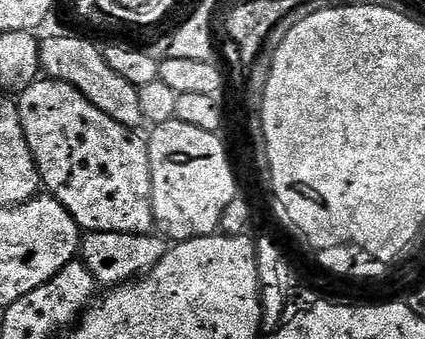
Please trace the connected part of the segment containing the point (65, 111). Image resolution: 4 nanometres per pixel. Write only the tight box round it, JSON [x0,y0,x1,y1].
[17,76,154,234]

